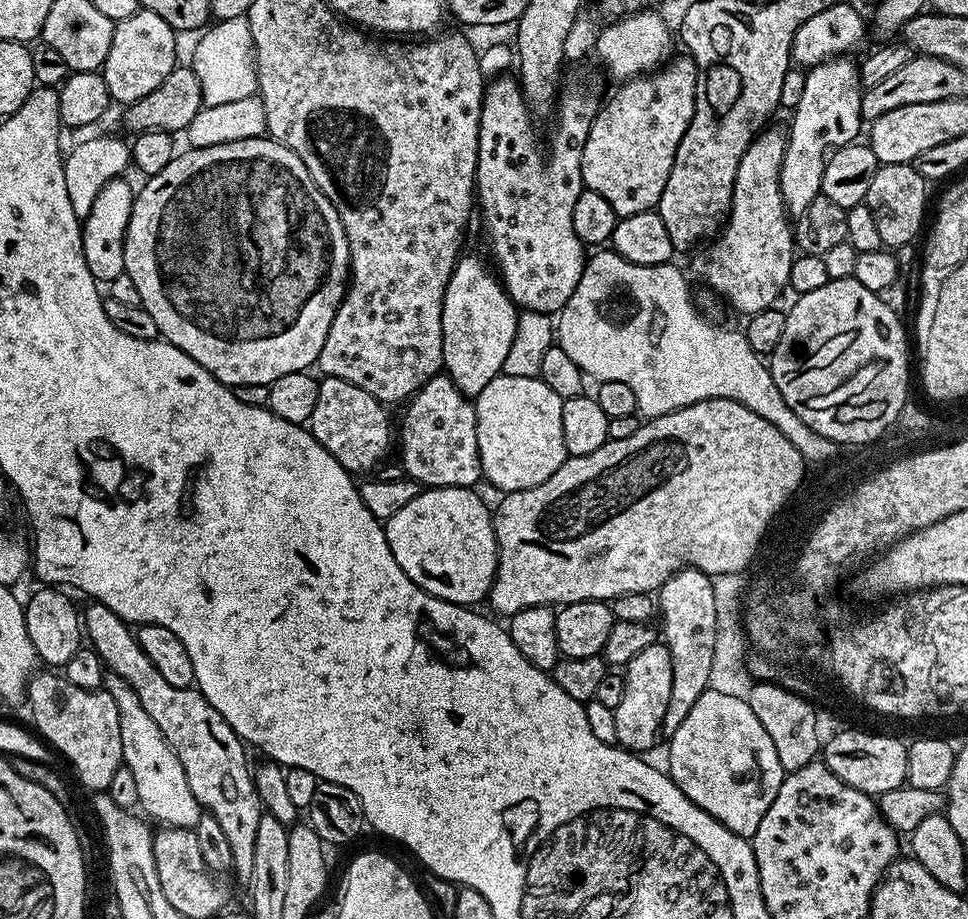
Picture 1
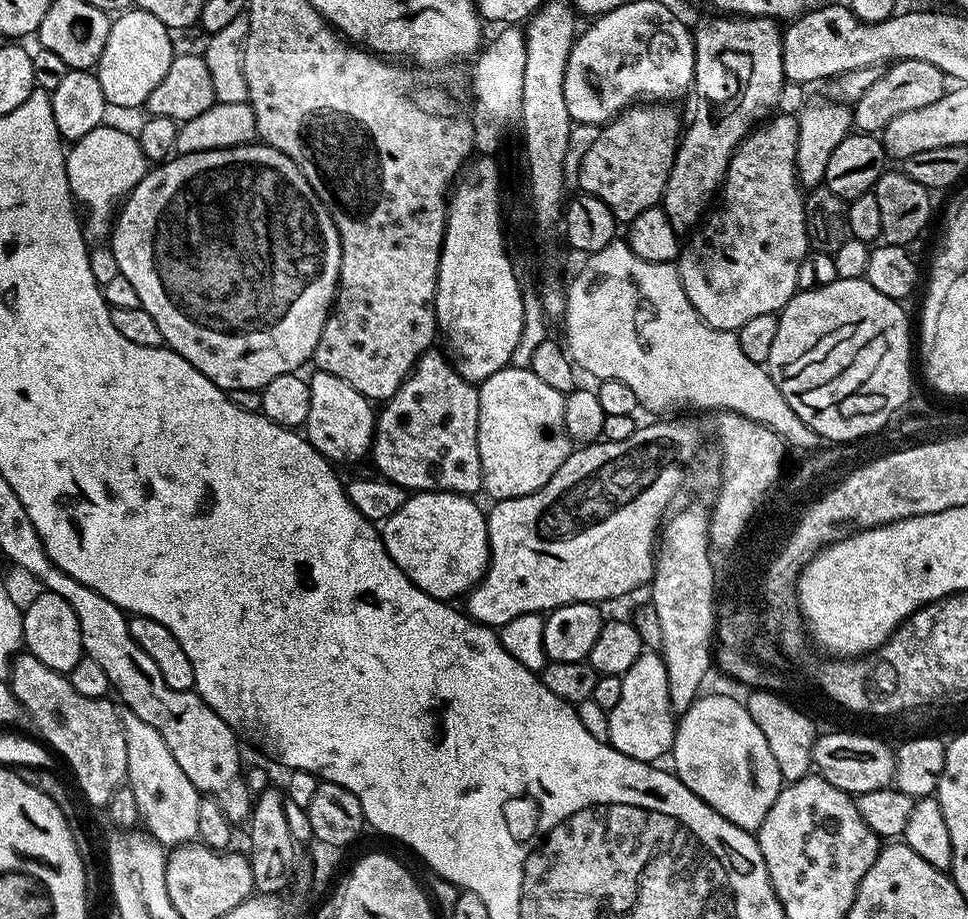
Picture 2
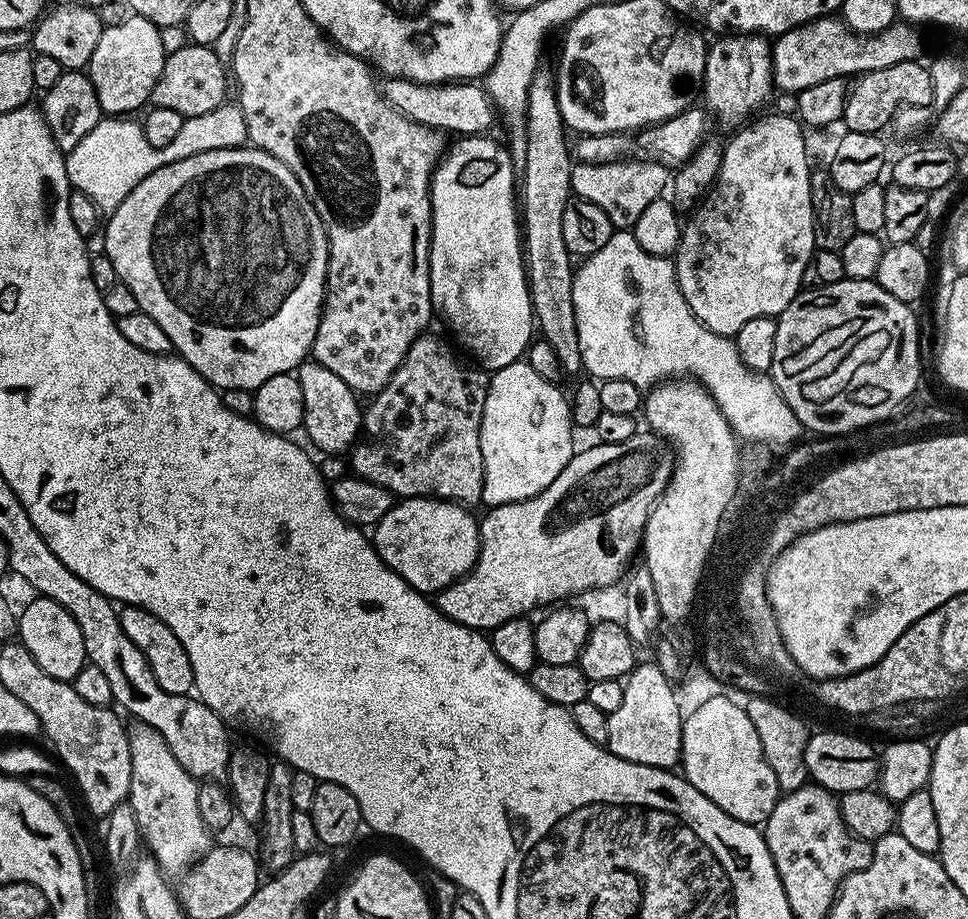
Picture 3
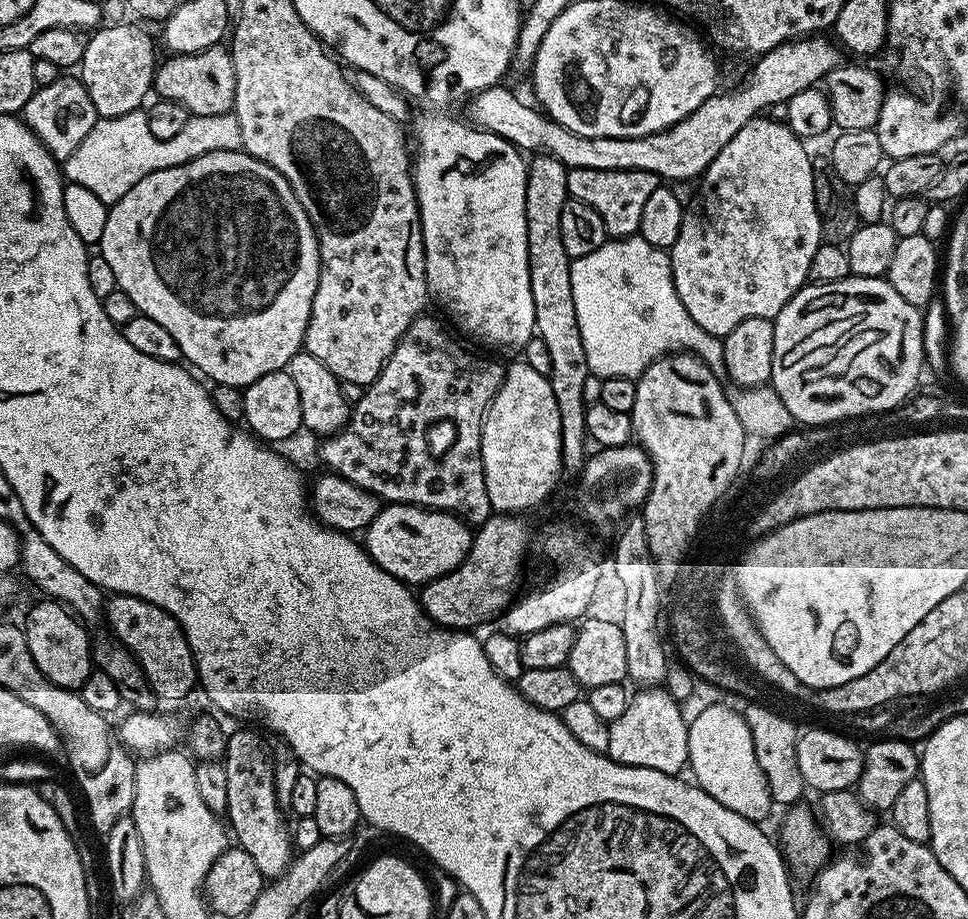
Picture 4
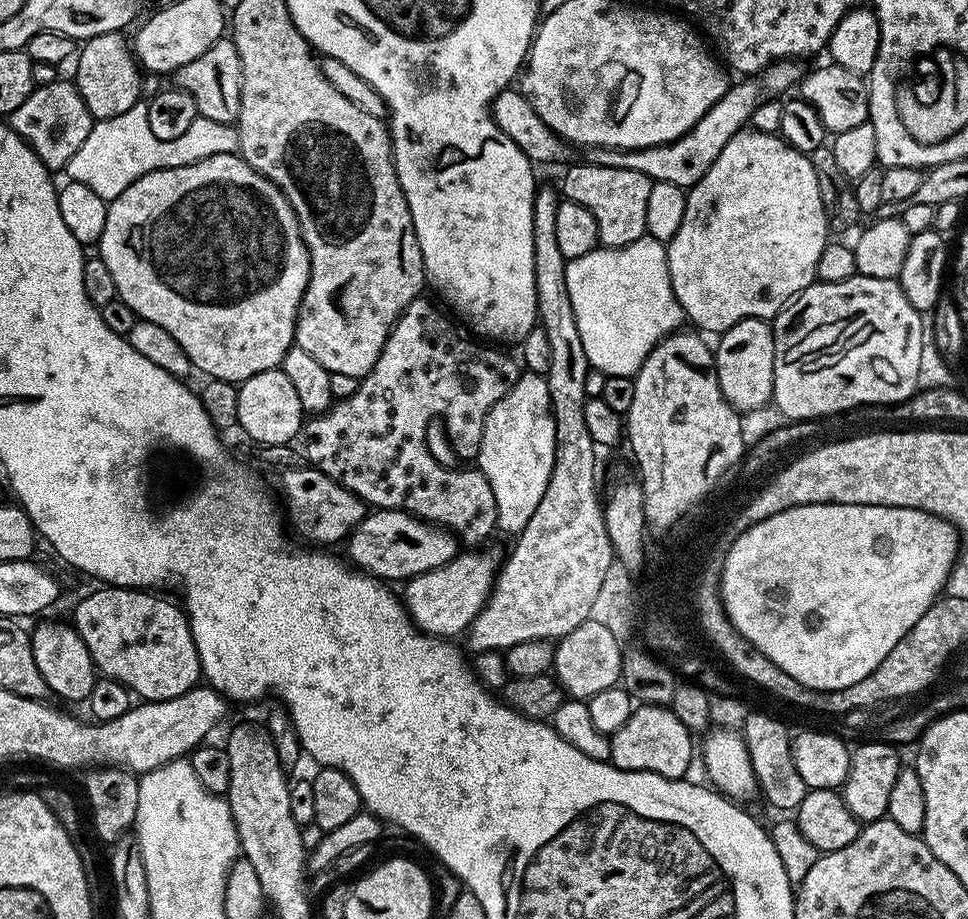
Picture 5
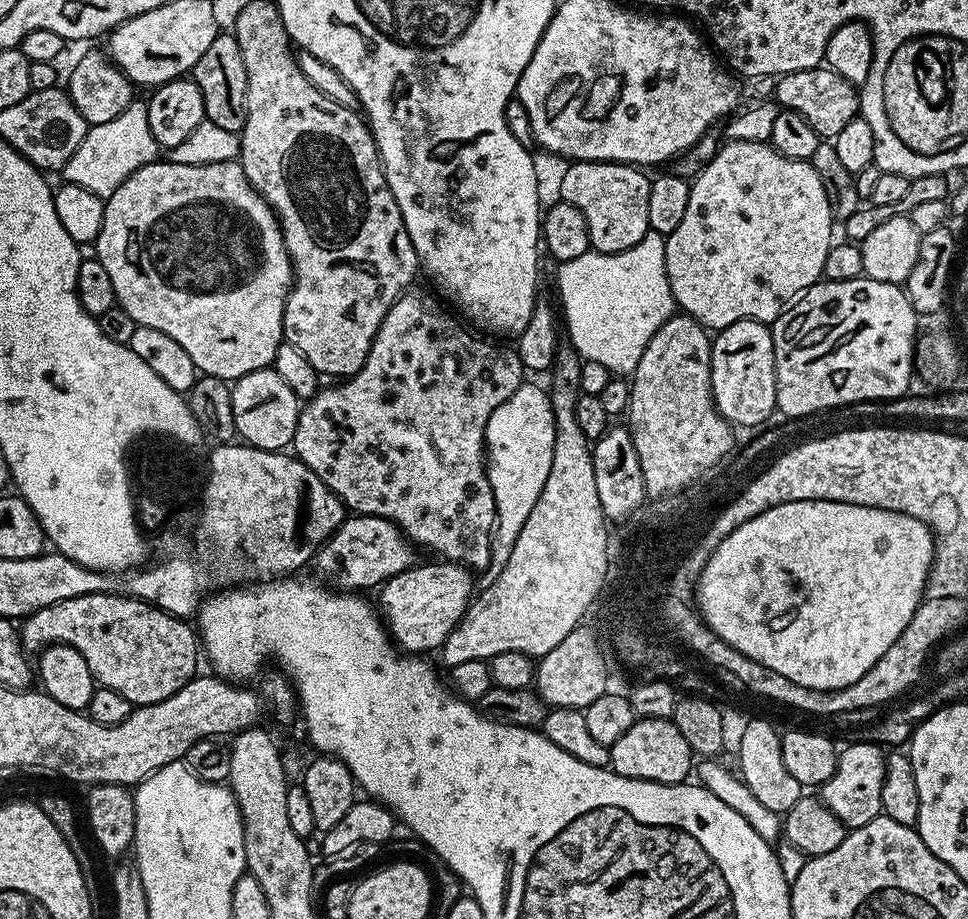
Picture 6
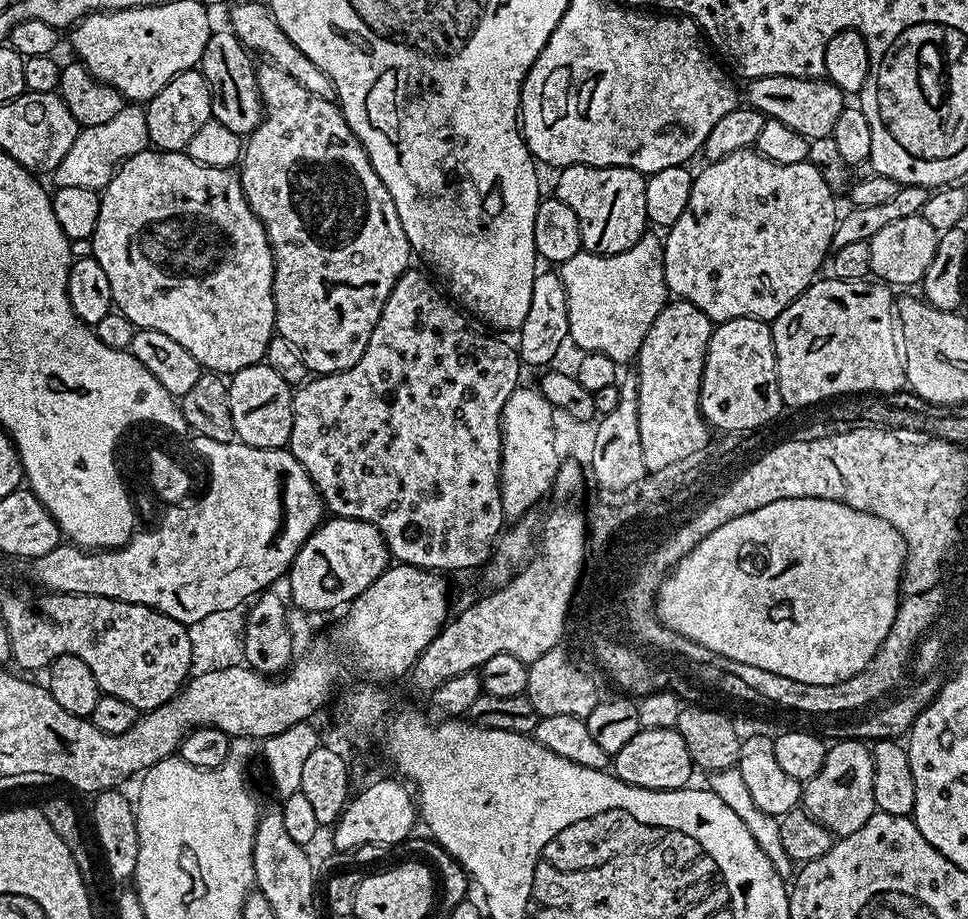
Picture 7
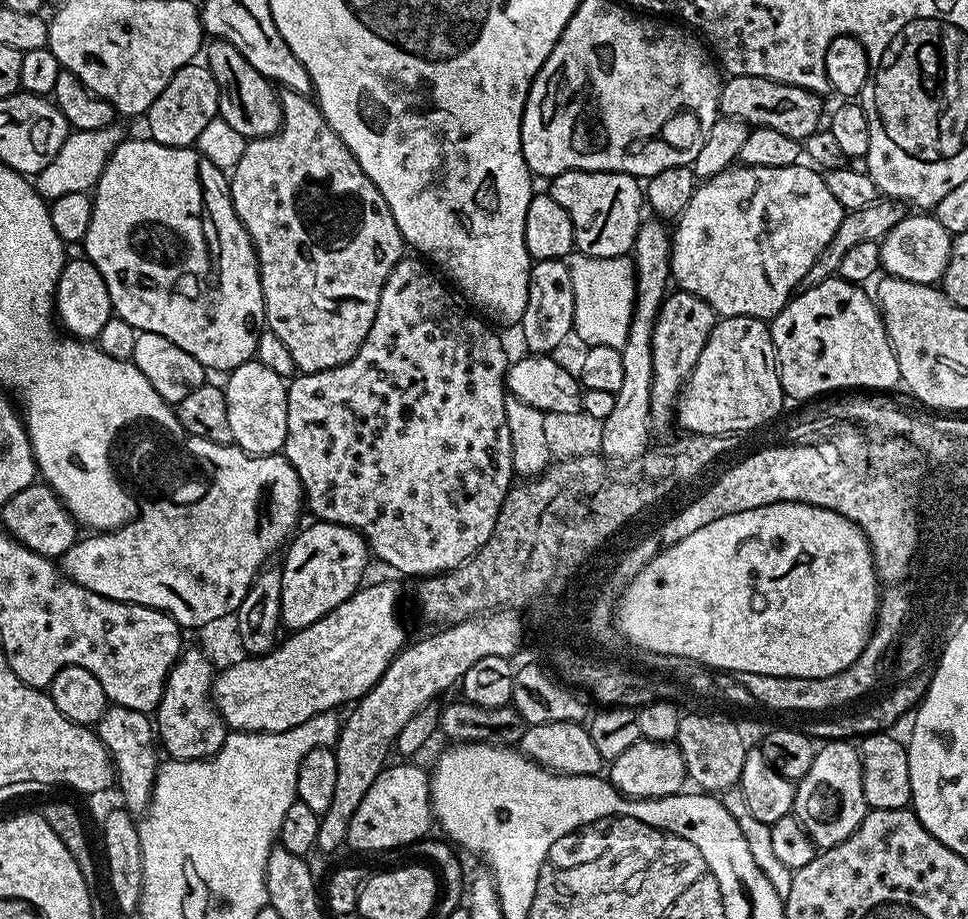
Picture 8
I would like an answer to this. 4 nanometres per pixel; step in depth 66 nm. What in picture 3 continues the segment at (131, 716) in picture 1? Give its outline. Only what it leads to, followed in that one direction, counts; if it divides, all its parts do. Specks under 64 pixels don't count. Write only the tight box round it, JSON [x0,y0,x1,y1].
[128,723,210,874]

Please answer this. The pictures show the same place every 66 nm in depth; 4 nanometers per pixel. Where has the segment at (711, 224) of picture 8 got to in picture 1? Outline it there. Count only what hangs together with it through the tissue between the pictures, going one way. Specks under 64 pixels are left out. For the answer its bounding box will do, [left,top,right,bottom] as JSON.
[692,127,798,314]

